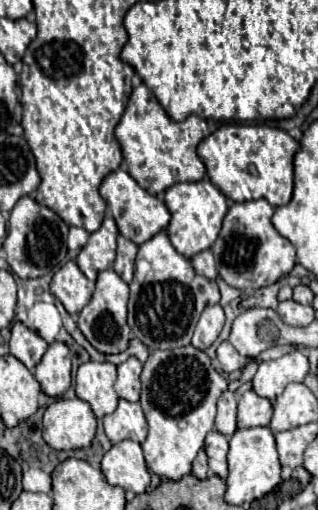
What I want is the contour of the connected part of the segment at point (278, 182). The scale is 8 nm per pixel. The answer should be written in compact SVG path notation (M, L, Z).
M229 123L205 137L199 147L201 161L207 167L207 175L225 197L233 201L267 199L273 207L283 207L293 195L293 157L301 149L289 133L269 125L253 123Z

